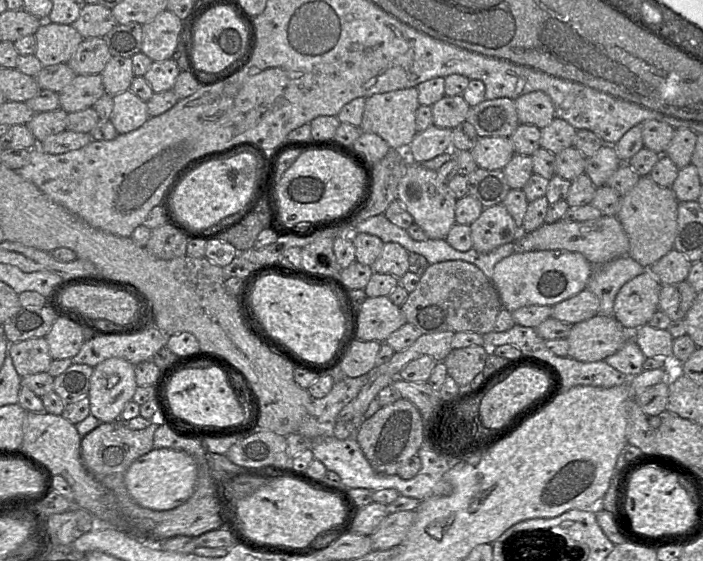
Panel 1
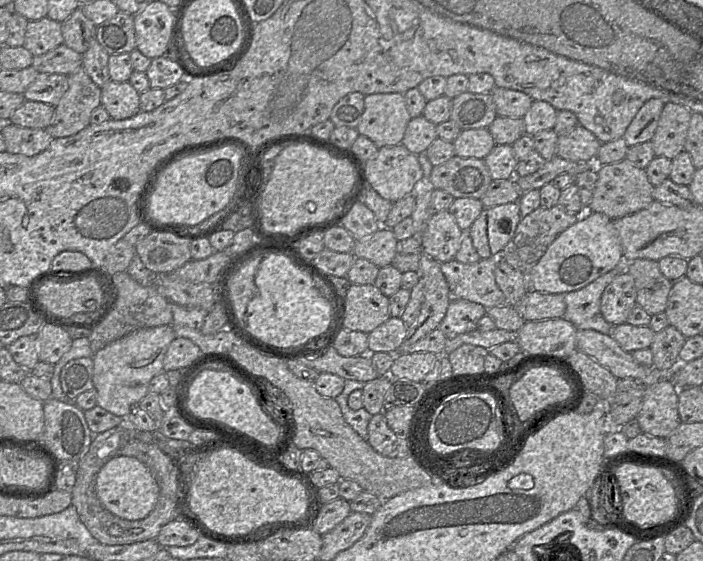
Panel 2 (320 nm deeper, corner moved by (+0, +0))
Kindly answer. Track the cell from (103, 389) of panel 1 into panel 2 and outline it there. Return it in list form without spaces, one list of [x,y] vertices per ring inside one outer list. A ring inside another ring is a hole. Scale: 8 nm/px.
[[[170,324],[139,328],[109,343],[93,355],[93,387],[97,392],[97,405],[121,418],[128,416],[130,410],[148,394],[150,381],[163,372],[163,359],[169,344],[176,338]]]

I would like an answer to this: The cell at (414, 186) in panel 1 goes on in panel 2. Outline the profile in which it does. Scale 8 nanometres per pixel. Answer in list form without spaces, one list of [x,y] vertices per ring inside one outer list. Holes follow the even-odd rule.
[[[435,211],[421,234],[422,252],[443,263],[455,259],[464,234],[448,211]]]

